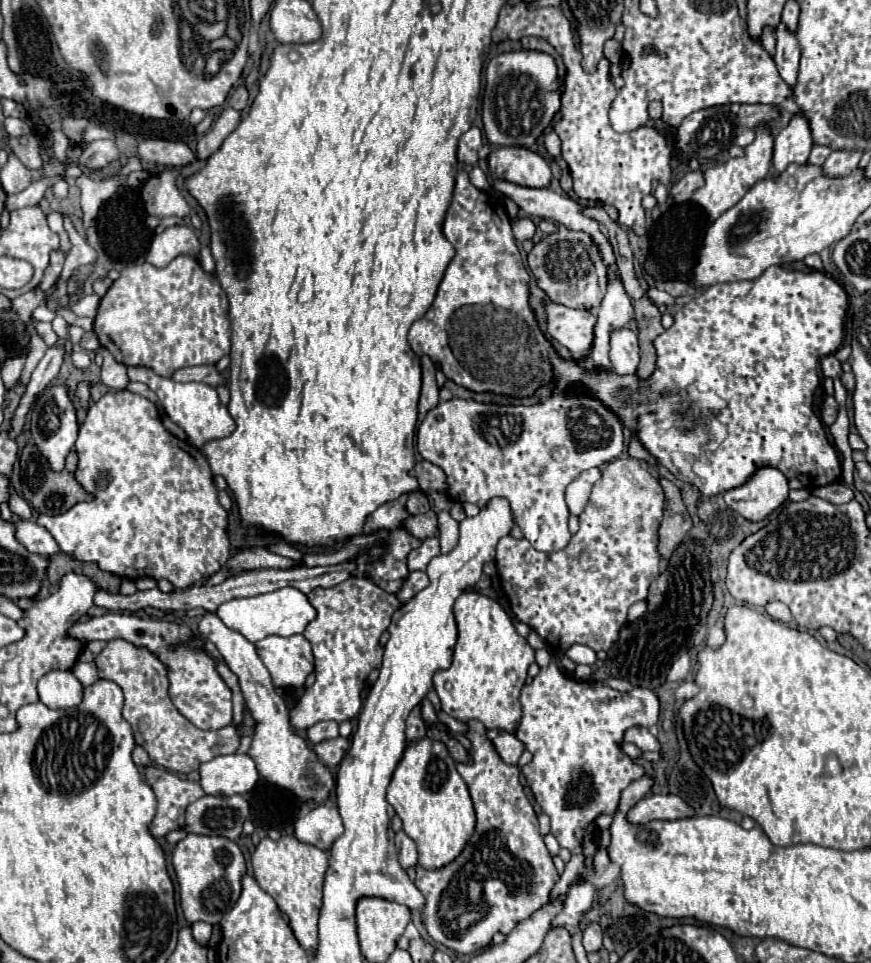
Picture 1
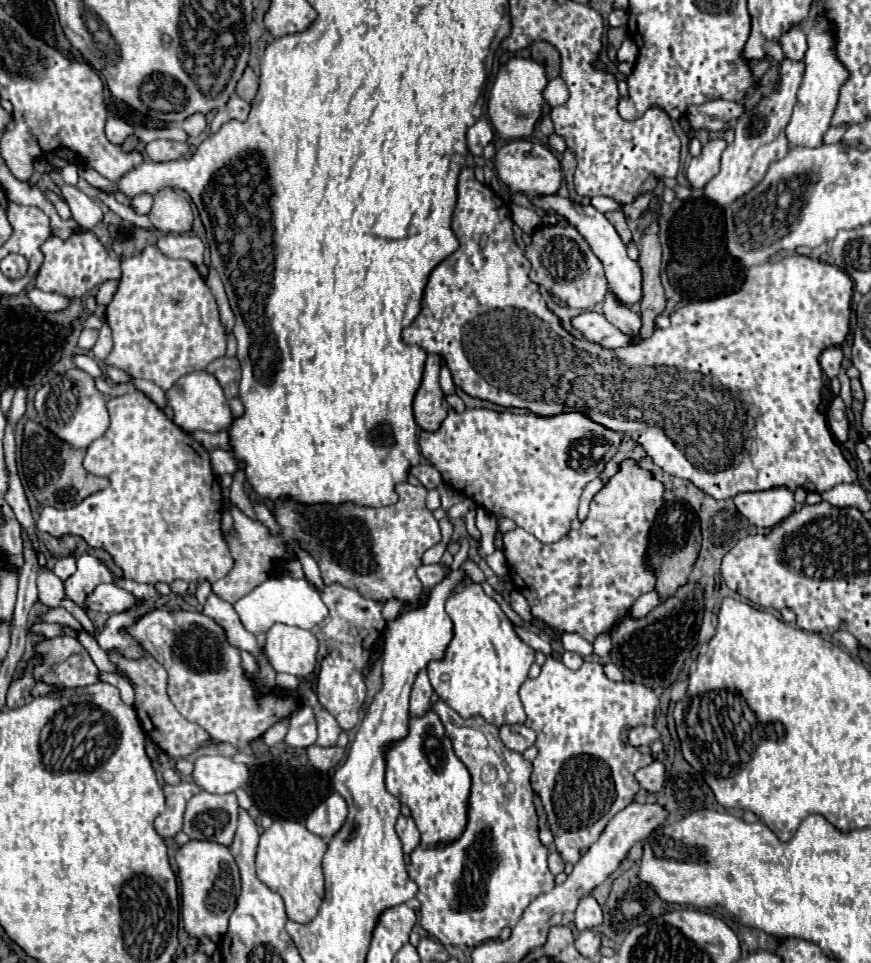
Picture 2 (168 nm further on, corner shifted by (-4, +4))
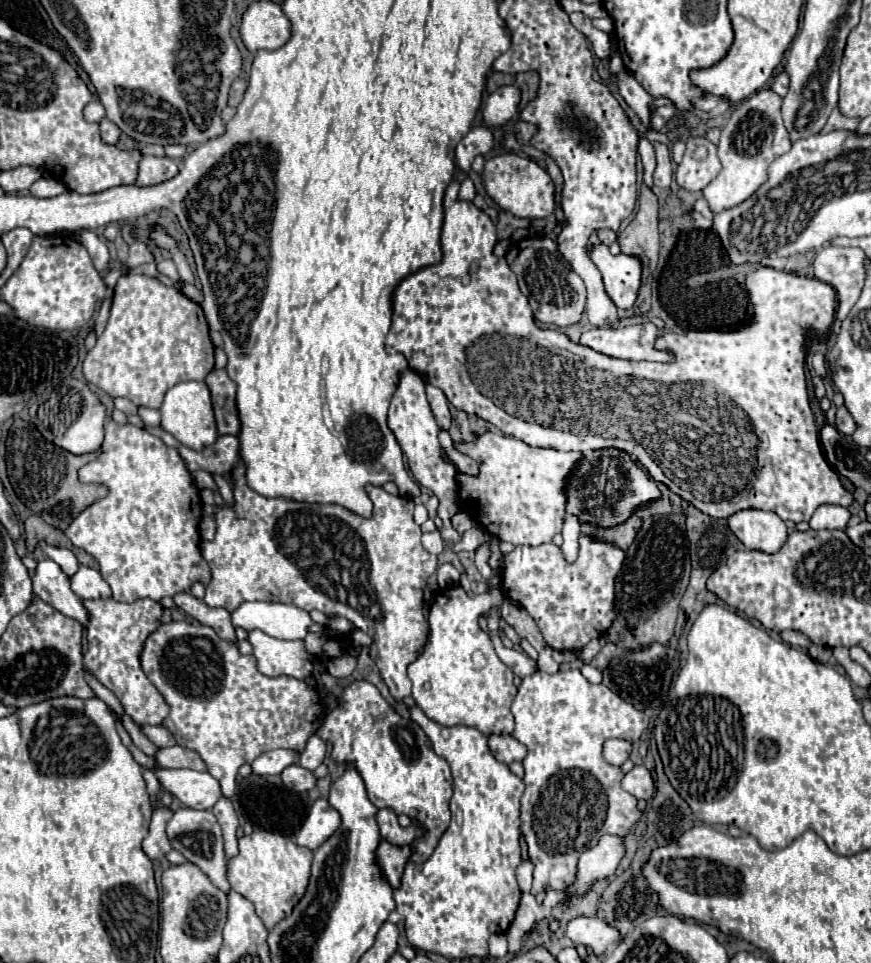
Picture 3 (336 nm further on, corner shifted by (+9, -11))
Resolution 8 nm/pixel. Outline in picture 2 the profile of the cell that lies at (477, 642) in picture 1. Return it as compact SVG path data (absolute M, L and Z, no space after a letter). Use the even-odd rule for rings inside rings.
M476 583L450 595L446 613L454 621L454 639L442 661L428 663L428 677L438 697L464 719L480 715L496 727L524 723L526 713L518 689L528 677L536 651L516 635L512 621L504 615L500 605Z

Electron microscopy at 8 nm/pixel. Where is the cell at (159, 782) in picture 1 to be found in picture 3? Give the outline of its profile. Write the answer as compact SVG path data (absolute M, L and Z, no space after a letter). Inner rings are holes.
M157 808L153 810L153 818L151 818L151 826L149 826L149 834L143 840L143 852L151 858L151 860L161 860L165 858L165 854L171 850L171 844L167 840L165 834L165 824L167 820L173 816L173 812L169 808Z

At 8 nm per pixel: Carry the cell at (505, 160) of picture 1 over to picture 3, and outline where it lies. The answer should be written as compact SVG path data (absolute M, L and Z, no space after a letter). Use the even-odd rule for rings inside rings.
M507 152L501 156L493 156L485 162L483 184L487 194L503 208L509 210L517 218L537 220L547 218L555 212L555 186L545 168L541 168L535 160L527 156L519 156L515 152Z

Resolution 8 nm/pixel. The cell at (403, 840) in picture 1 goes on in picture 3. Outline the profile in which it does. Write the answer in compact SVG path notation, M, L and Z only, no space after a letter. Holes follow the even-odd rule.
M389 808L377 810L375 820L377 820L377 824L379 824L381 836L383 836L385 840L389 840L391 844L403 846L403 844L413 842L417 836L423 836L423 828L421 828L421 824L419 824L417 820L411 820L411 826L401 828L399 822L397 822L397 814L395 814L393 810L389 810Z

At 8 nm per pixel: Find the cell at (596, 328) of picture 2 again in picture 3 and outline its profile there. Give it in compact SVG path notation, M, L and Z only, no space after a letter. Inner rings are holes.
M651 322L631 326L603 326L593 328L581 336L581 344L601 354L623 358L623 360L651 360L651 362L673 362L673 354L655 348L659 328Z

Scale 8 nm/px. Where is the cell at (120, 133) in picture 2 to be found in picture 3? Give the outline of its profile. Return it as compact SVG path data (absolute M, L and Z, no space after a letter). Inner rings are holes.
M109 118L101 120L101 138L103 138L103 142L117 144L119 134L121 134L121 130L119 130L119 126L115 122L111 122Z

